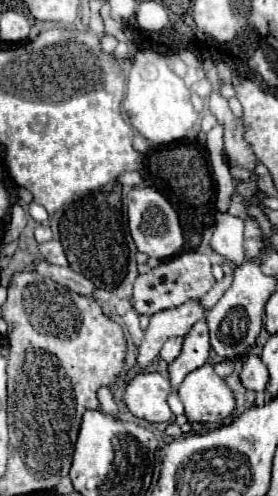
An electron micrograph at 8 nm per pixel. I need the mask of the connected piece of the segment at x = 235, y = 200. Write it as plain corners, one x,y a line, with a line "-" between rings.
233,191
233,195
231,195
231,205
229,205
227,213
235,215
235,217
241,217
244,220
251,219
251,215
247,213
247,203
243,203
243,199
241,199
241,195
237,191

